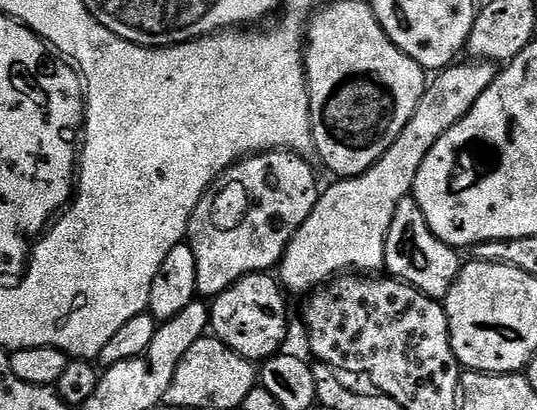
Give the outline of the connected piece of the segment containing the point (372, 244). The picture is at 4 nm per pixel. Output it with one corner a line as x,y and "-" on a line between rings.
489,61
462,62
444,68
427,82
420,105
416,105
416,113
412,113
400,137
367,171
339,178
319,194
308,221
300,225
282,255
280,282
287,292
310,293
339,275
378,273
385,268
386,238
392,217
396,217
396,205
413,192
416,173
420,173
420,165
424,165
432,145
480,101
484,89
496,81
500,70
499,64

